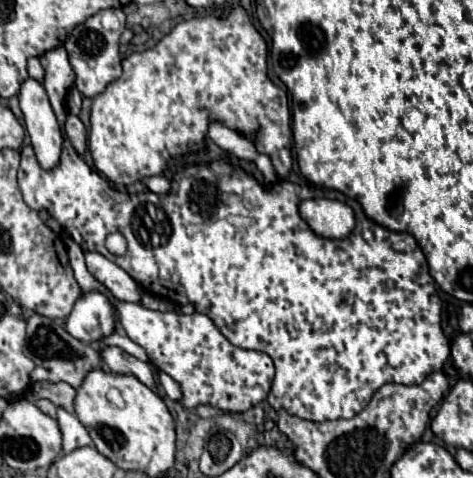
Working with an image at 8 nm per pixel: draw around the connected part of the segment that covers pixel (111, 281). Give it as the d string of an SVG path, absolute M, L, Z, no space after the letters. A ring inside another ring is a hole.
M87 252L85 264L91 272L91 276L95 280L99 280L113 298L121 300L121 302L139 302L143 296L141 286L117 264L113 264L111 260L107 260L105 256L97 254L97 252Z

